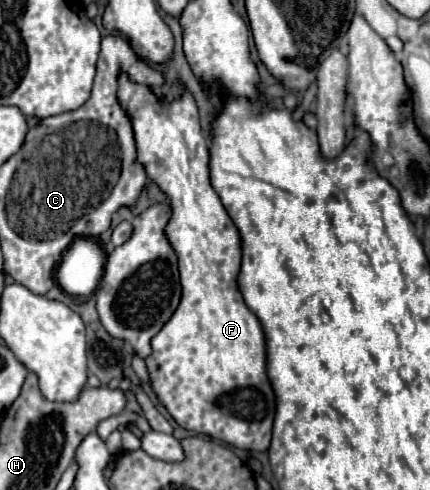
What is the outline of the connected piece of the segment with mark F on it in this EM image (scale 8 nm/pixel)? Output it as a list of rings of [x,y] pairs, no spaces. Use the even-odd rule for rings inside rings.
[[[120,75],[118,97],[132,117],[138,161],[146,167],[148,177],[170,197],[172,219],[166,227],[166,237],[178,253],[178,269],[182,277],[182,301],[174,317],[154,337],[152,355],[146,359],[154,393],[180,427],[226,441],[238,449],[266,451],[270,447],[276,415],[276,397],[266,375],[266,337],[258,317],[246,307],[238,289],[242,239],[210,183],[210,147],[198,123],[196,103],[192,95],[186,93],[180,101],[172,101],[168,107],[158,105],[150,89],[130,83],[126,75]]]

